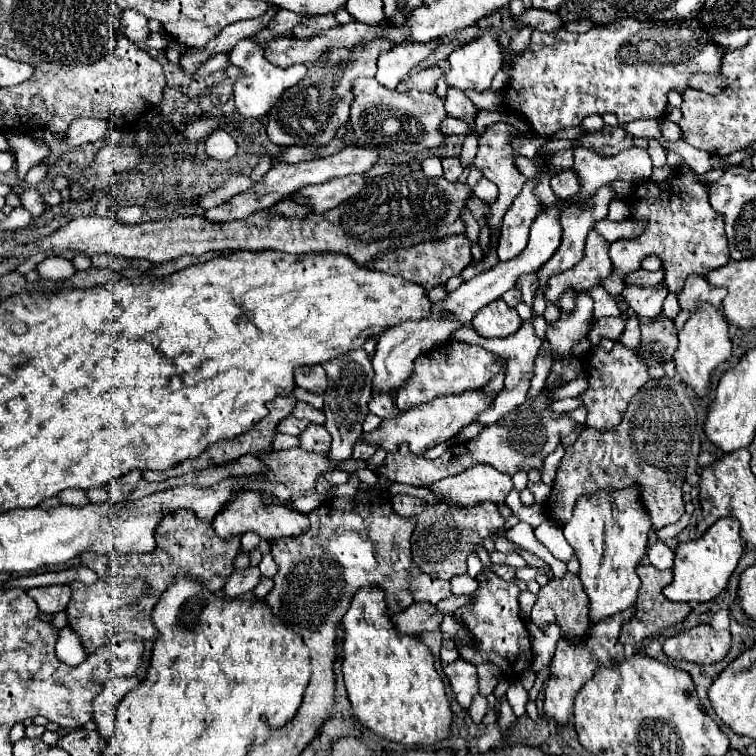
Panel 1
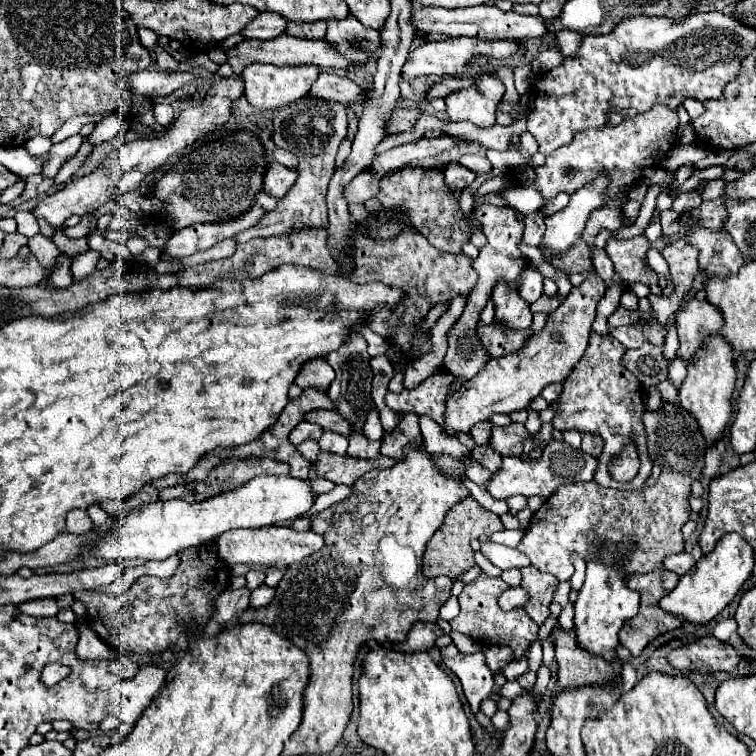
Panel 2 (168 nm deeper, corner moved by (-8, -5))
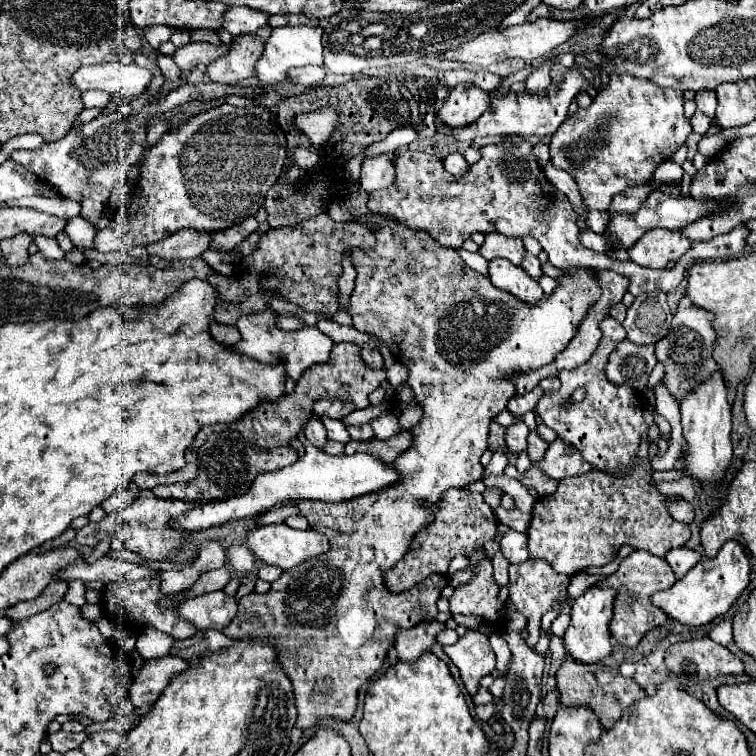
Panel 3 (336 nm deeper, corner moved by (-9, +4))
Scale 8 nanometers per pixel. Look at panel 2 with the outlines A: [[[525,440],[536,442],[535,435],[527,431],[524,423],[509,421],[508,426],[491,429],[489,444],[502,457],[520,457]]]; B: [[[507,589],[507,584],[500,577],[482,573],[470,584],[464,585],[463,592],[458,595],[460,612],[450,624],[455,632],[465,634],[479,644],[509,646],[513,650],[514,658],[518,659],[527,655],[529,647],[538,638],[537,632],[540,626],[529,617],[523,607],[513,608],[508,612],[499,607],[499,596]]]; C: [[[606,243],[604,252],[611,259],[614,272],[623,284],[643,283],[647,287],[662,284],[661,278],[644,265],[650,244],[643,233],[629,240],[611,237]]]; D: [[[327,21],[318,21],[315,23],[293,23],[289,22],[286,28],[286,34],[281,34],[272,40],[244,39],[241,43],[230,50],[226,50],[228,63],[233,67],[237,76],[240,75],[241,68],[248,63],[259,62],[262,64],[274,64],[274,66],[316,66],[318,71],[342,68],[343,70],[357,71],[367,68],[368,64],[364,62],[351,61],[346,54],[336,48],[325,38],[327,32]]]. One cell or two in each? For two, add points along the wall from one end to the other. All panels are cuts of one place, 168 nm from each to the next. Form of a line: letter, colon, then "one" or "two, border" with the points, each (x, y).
A: one
B: one
C: one
D: two, border (286, 33), (307, 38), (324, 38)

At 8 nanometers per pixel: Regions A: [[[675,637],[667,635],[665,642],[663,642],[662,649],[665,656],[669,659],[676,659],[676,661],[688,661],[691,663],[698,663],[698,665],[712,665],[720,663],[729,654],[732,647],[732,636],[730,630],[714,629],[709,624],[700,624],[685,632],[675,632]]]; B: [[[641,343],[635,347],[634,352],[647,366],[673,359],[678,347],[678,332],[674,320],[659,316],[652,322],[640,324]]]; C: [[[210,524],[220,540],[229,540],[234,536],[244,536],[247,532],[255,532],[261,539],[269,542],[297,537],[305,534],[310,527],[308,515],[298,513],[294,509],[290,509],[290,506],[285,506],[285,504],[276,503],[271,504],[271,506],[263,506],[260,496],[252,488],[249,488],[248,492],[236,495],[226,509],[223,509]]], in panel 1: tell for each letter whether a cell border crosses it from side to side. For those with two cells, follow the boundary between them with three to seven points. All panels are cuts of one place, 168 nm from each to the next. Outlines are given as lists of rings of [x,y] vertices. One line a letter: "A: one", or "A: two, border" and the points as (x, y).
A: one
B: one
C: one

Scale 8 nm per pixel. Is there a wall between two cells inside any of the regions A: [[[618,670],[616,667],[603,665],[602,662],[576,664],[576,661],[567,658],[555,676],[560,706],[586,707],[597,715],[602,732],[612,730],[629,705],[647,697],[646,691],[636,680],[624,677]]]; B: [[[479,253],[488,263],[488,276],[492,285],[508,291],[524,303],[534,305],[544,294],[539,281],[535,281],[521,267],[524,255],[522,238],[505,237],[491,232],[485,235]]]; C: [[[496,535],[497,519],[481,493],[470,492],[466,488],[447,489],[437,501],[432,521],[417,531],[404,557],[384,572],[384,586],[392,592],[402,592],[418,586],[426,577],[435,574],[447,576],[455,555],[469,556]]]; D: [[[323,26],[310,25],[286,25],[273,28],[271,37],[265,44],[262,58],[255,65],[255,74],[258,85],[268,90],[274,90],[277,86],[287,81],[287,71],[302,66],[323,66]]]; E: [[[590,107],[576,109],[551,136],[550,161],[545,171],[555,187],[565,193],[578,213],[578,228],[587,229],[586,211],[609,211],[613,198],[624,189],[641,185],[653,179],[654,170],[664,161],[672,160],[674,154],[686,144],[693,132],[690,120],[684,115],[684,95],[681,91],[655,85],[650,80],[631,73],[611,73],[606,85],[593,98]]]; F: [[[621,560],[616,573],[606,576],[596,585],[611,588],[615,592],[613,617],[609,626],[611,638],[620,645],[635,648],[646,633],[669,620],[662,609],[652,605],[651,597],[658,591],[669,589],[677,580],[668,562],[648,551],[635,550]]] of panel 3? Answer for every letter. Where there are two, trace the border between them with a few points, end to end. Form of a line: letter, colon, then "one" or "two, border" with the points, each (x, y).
A: one
B: two, border (489, 262), (494, 258), (503, 257), (520, 266)
C: one
D: one
E: two, border (551, 159), (551, 162), (556, 167), (566, 170), (573, 176), (577, 191), (587, 209)
F: one

